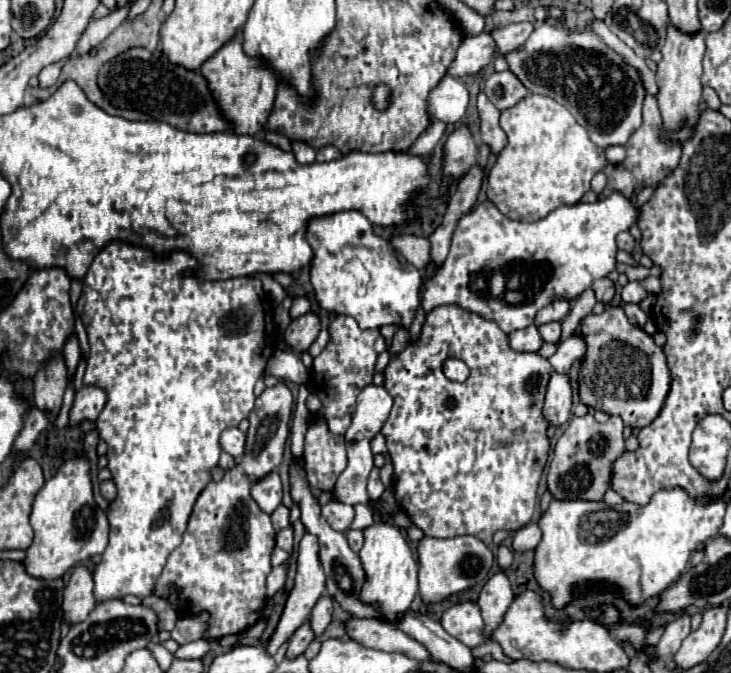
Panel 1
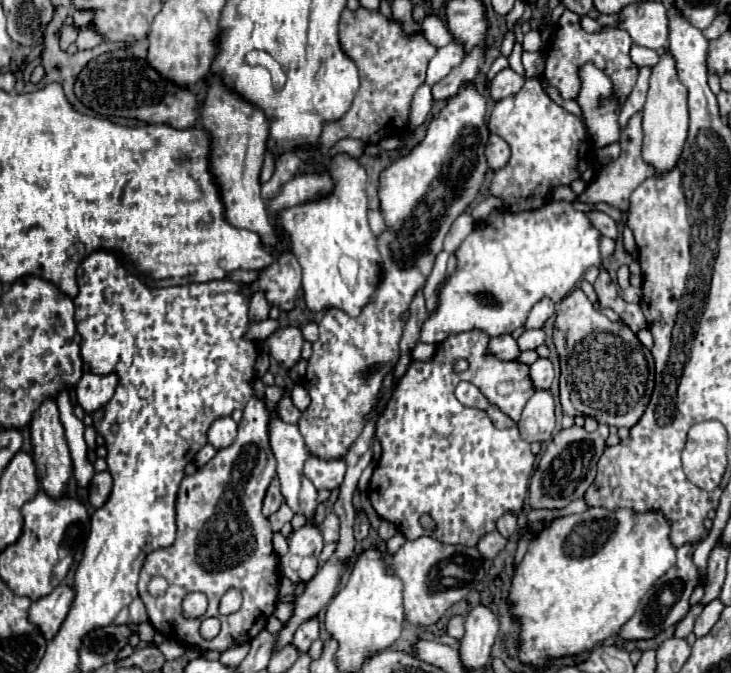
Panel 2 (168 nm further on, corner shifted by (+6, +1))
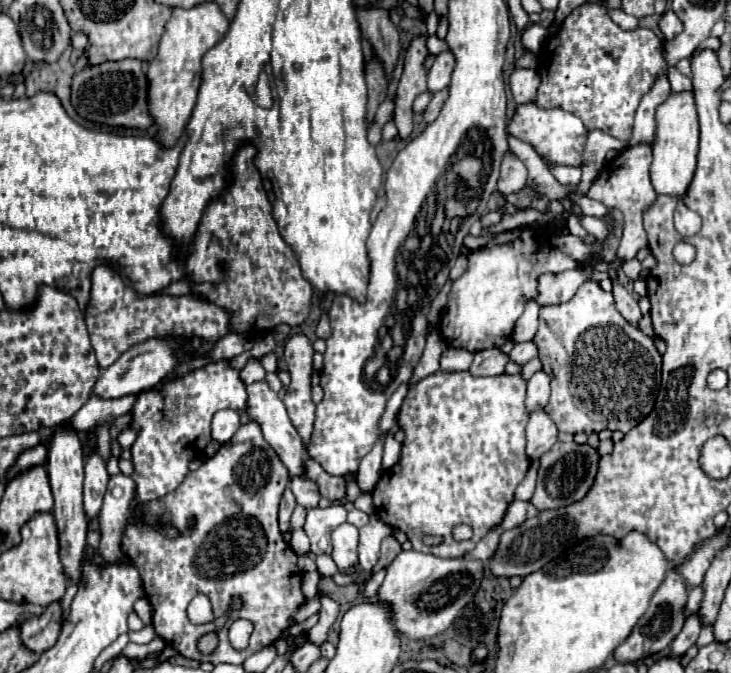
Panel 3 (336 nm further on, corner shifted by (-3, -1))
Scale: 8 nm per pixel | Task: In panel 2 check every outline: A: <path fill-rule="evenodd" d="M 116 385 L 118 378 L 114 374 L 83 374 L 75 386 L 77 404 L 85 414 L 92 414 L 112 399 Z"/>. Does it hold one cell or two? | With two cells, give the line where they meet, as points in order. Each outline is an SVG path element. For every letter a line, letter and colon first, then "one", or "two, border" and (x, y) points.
A: one

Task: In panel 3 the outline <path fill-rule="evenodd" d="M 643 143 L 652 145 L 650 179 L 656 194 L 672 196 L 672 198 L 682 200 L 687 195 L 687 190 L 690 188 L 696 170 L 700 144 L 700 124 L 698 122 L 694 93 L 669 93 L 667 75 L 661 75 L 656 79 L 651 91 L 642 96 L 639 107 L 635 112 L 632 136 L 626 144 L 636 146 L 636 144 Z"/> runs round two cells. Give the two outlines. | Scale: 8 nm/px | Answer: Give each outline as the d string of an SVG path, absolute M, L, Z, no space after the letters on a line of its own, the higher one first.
M661 75L651 87L651 91L640 100L635 112L632 136L626 143L627 145L636 146L636 144L643 143L653 145L657 132L656 110L667 100L668 95L667 75Z
M669 93L656 110L657 132L652 145L651 185L656 194L682 200L693 181L700 144L700 124L694 93Z

